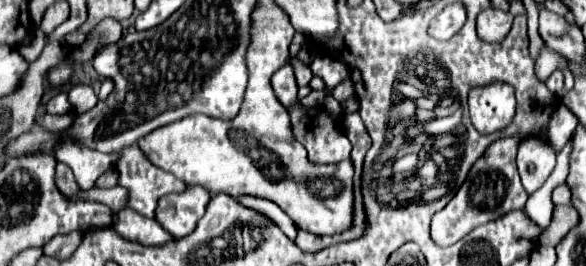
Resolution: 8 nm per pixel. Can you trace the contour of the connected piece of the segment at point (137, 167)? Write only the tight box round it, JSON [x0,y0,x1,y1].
[116,146,186,218]

